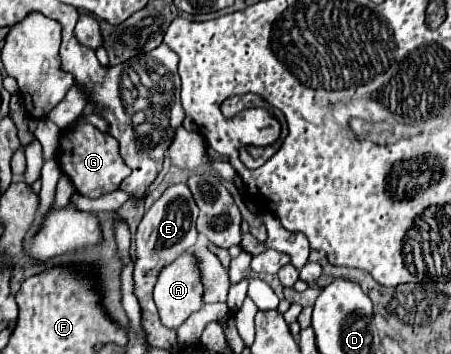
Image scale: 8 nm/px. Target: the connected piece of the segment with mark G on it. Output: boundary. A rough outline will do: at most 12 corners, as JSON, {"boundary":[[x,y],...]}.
{"boundary":[[90,123],[62,133],[58,165],[80,195],[130,175],[118,141]]}

